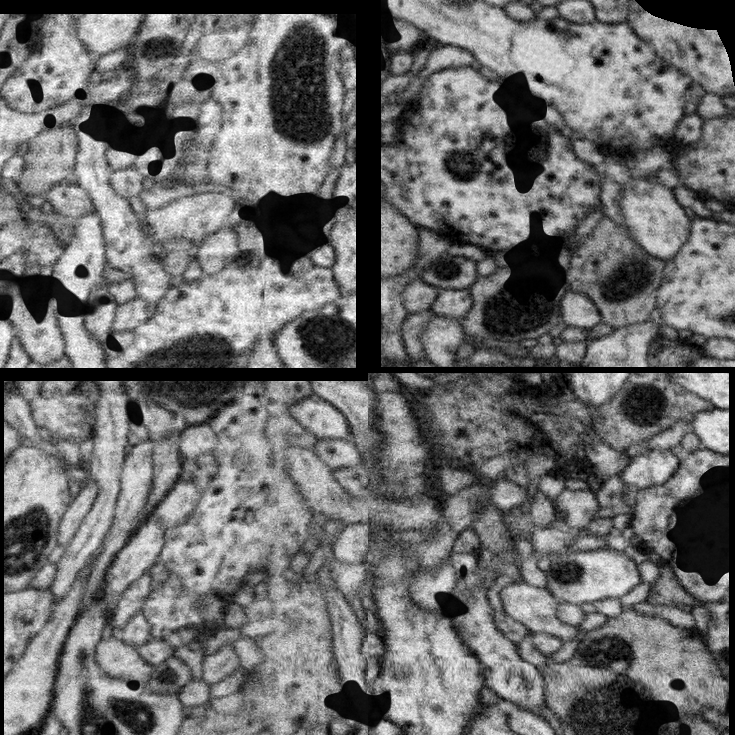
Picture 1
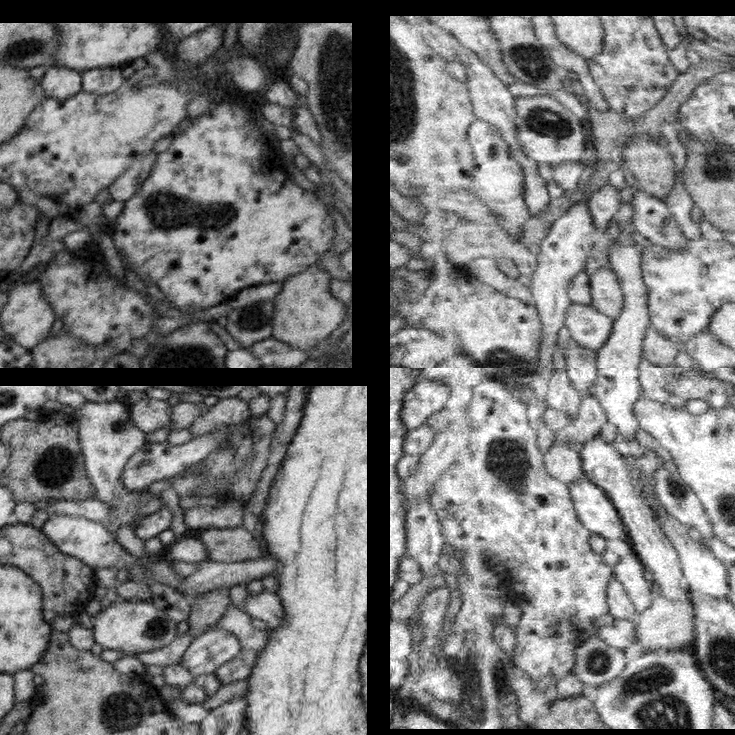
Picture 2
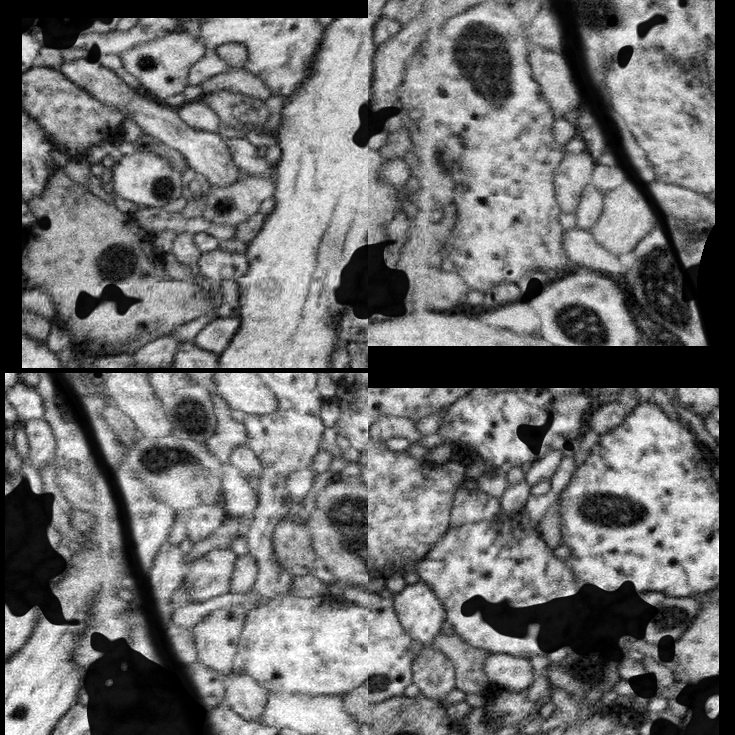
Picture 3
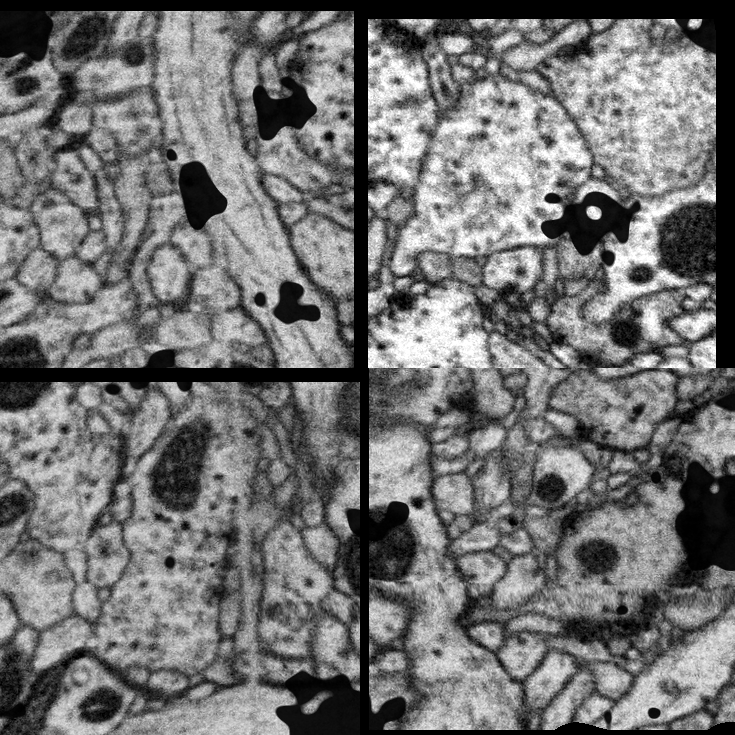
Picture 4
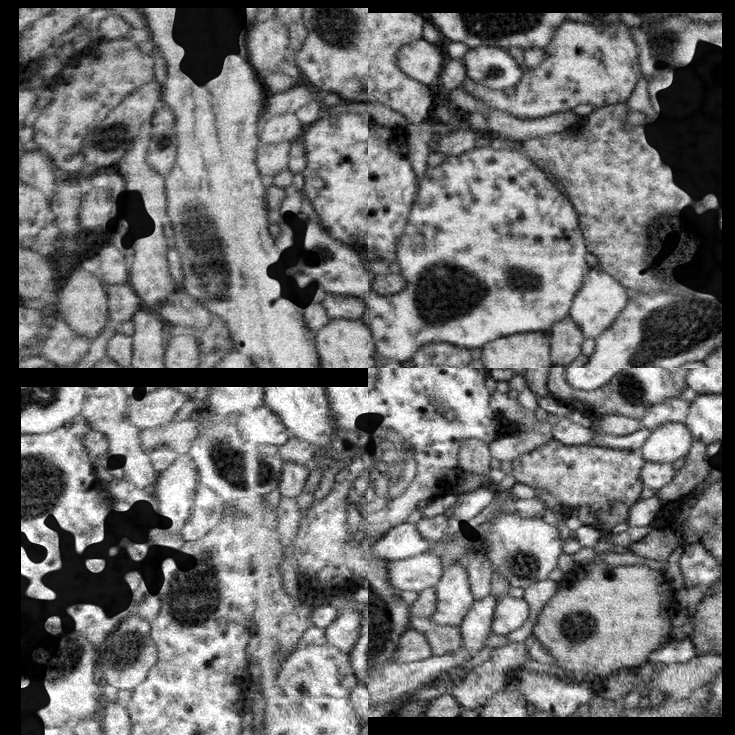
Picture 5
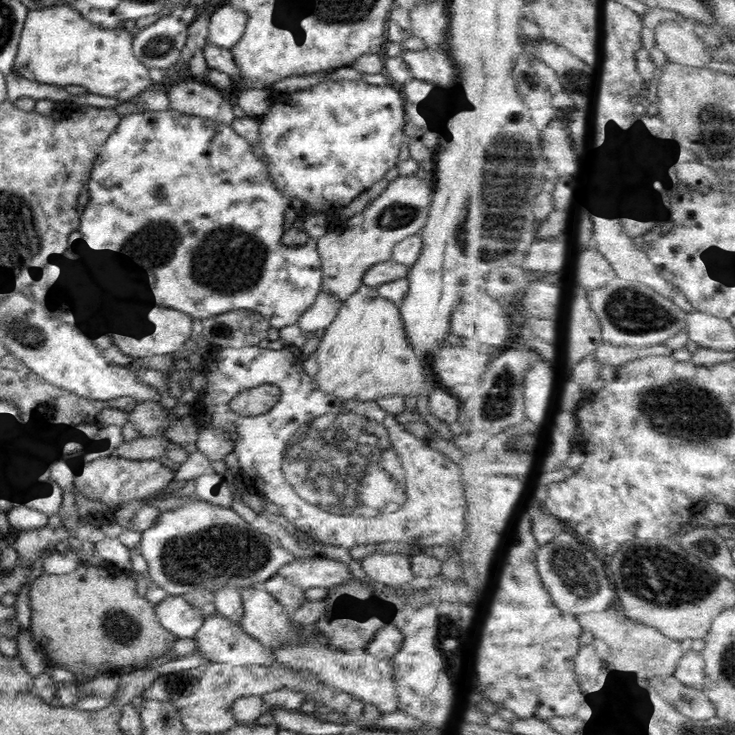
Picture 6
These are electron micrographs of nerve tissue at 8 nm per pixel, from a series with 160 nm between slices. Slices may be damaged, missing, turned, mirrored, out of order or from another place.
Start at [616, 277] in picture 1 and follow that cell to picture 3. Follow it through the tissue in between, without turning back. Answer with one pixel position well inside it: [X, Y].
[468, 662]

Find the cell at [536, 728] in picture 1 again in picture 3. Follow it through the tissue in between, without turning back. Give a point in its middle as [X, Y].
[214, 337]

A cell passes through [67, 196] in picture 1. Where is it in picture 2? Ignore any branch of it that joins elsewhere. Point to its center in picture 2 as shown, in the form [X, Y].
[604, 205]

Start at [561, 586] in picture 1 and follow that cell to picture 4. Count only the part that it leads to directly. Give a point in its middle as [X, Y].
[562, 473]

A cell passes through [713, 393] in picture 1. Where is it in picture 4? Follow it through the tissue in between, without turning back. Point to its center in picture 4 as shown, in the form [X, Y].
[693, 326]

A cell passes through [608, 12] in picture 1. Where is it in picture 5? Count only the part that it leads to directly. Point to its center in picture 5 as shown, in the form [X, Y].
[494, 68]

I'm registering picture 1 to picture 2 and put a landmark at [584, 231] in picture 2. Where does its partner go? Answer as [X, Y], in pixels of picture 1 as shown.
[117, 232]

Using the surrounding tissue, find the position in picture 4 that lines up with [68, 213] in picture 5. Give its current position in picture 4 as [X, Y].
[47, 118]

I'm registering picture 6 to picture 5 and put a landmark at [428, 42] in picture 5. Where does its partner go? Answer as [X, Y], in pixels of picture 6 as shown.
[222, 9]

